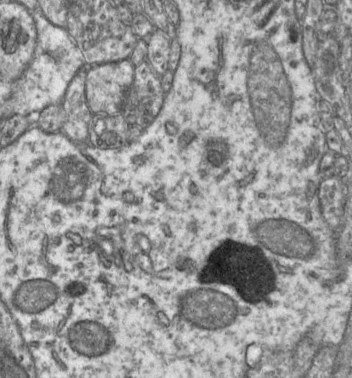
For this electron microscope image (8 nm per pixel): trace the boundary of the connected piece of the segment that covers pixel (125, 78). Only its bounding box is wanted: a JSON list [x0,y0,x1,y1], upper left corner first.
[86,58,134,114]

